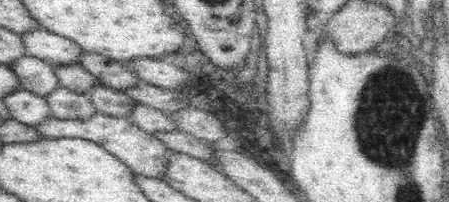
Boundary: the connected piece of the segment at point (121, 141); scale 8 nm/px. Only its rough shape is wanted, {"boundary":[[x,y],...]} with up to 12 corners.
{"boundary":[[101,113],[36,128],[96,141],[139,175],[170,175],[175,151],[129,118]]}

